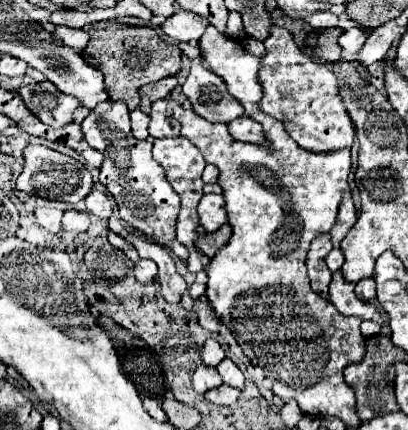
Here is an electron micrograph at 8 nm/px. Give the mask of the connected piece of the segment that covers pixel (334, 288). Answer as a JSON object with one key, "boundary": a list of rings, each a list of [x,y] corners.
{"boundary":[[[341,271],[333,273],[333,281],[329,287],[329,301],[339,309],[339,313],[341,315],[355,315],[359,319],[369,319],[369,321],[375,321],[383,327],[385,321],[383,321],[383,315],[379,313],[379,309],[371,303],[363,303],[361,299],[357,299],[353,293],[355,283],[347,283],[341,277],[343,277]]]}

